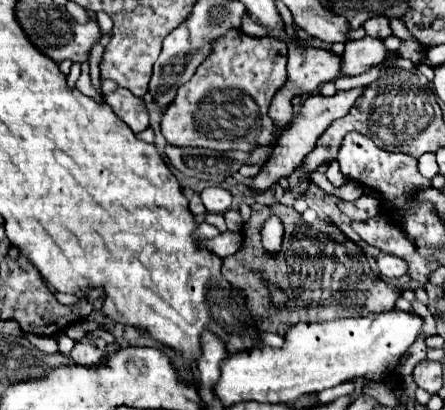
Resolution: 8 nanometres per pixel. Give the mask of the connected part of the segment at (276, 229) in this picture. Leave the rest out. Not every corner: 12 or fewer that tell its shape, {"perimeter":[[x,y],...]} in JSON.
{"perimeter":[[277,216],[261,228],[261,244],[273,256],[281,250],[283,228]]}

